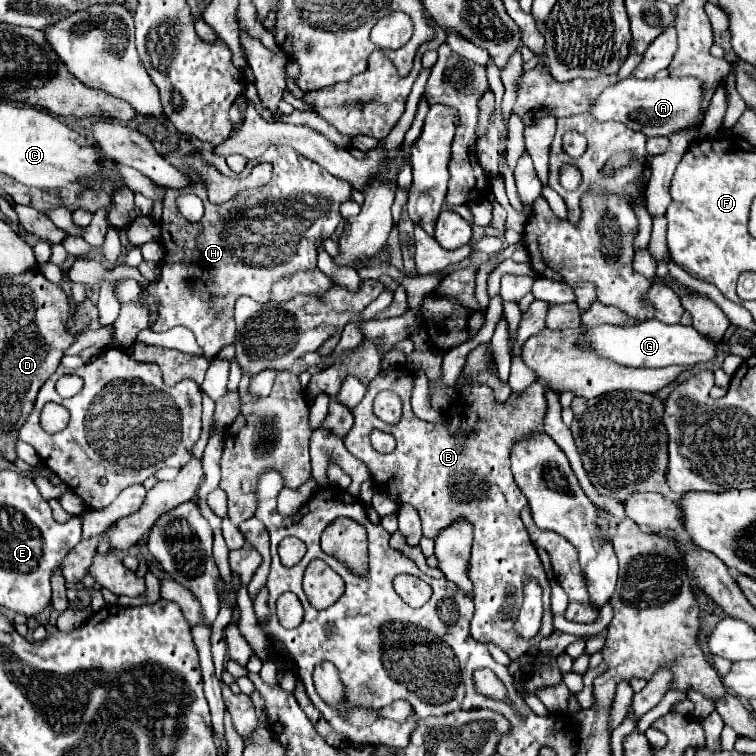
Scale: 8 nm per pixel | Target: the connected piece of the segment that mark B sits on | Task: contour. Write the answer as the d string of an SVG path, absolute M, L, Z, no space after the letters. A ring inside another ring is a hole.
M392 367L392 369L382 369L374 381L368 385L368 391L364 395L364 399L360 401L358 407L354 407L354 427L350 429L350 433L344 439L346 449L360 461L364 461L374 477L376 489L380 487L382 493L386 493L394 503L396 509L394 513L400 511L400 507L404 503L412 505L420 519L422 519L422 531L430 531L430 517L454 517L454 521L468 521L474 529L474 543L472 543L472 559L470 559L470 581L474 583L474 617L470 621L470 631L474 635L474 639L478 639L480 643L494 643L498 645L512 661L518 659L520 655L524 655L532 645L536 645L538 641L542 641L544 637L548 637L552 633L552 611L550 611L550 585L546 579L546 573L542 569L540 557L536 553L536 547L532 545L524 523L520 519L520 511L522 507L528 503L524 493L518 491L518 485L512 477L510 471L510 449L516 443L518 437L528 437L534 431L542 431L544 425L544 415L546 415L546 397L544 397L544 387L542 383L534 381L530 387L526 387L522 393L518 395L510 395L508 401L504 403L496 403L492 389L488 385L482 383L470 383L466 379L466 389L468 389L468 397L460 399L458 403L450 405L450 409L446 411L446 415L442 417L440 423L426 423L420 421L410 407L410 397L412 397L412 371L408 371L406 367ZM390 389L394 393L398 393L402 397L404 403L404 413L400 423L396 425L386 425L384 421L380 421L374 413L372 413L372 401L374 397L384 391ZM374 429L382 429L388 431L390 435L396 437L398 445L396 451L390 455L382 455L376 453L370 445L370 433ZM524 579L536 579L538 585L542 587L542 601L544 601L544 615L542 615L542 625L540 625L540 633L532 639L524 639L516 633L514 623L516 617L520 613L520 605L522 605L522 597L524 597Z

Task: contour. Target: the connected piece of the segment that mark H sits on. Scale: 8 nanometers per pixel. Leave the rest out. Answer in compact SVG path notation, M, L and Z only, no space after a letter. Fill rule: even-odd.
M272 147L270 155L272 155L270 165L274 169L270 183L254 191L244 191L236 199L222 205L212 205L208 201L204 185L198 179L196 179L196 185L192 187L188 185L186 189L180 189L180 191L166 189L162 237L160 237L162 245L166 247L166 257L162 259L160 277L148 283L146 287L150 295L156 295L162 301L162 307L156 321L150 325L150 329L156 333L162 333L176 325L188 327L196 335L196 341L204 349L204 357L208 361L212 361L224 345L230 345L234 341L236 299L242 295L248 295L258 303L268 303L270 287L276 279L298 269L312 269L316 265L316 247L322 243L324 237L330 237L330 233L334 233L342 221L340 203L346 203L352 199L352 191L354 191L352 185L330 175L326 169L320 169L320 165L296 153L294 149ZM180 193L194 193L204 201L204 215L198 223L190 223L178 213L176 199L180 197ZM186 277L192 277L192 285L196 293L190 291Z

